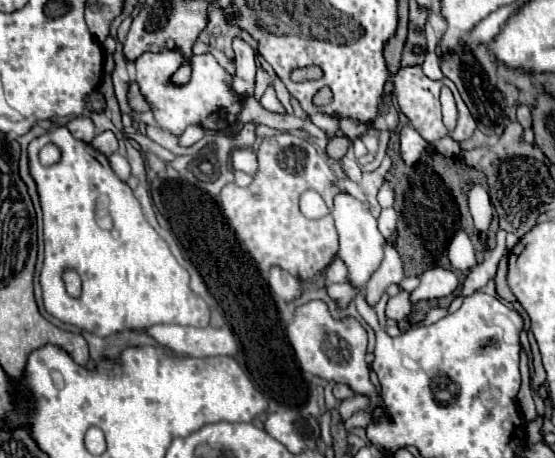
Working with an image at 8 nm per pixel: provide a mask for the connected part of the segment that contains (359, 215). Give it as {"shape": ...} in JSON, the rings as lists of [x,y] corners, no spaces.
{"shape":[[[340,192],[334,198],[334,210],[332,216],[336,220],[336,230],[340,236],[340,258],[346,262],[348,272],[350,272],[350,284],[330,284],[328,286],[328,294],[330,298],[338,300],[340,306],[346,306],[356,290],[364,290],[366,280],[370,278],[370,272],[374,272],[374,268],[378,268],[378,264],[382,262],[382,248],[386,244],[384,236],[380,234],[378,226],[376,226],[376,216],[370,212],[370,208],[366,208],[358,198],[350,196],[348,192]]]}

